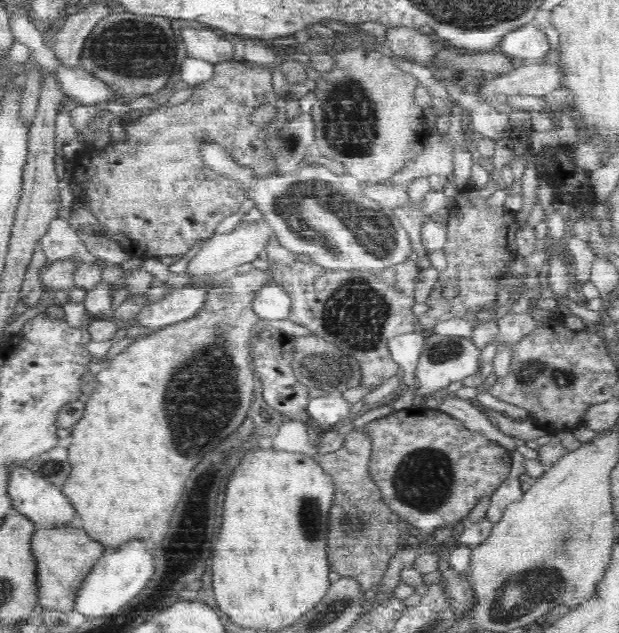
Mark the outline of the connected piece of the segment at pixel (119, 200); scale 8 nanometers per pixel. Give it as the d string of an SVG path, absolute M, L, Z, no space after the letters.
M228 60L218 64L214 64L214 75L210 81L206 81L201 85L193 87L192 97L185 103L174 105L173 107L166 107L153 109L149 114L142 116L136 121L130 122L126 126L126 138L123 141L113 142L104 148L102 153L96 153L90 157L90 163L86 165L86 183L81 185L83 196L88 200L87 209L98 219L100 223L100 229L97 231L98 235L107 237L112 241L116 241L117 244L128 253L130 256L139 258L155 258L171 256L182 256L192 248L194 243L198 240L207 240L216 234L216 223L220 223L226 217L236 213L240 209L240 205L247 199L242 193L242 186L238 182L228 181L224 177L216 177L216 172L206 165L200 157L200 146L204 142L216 142L218 145L224 146L226 151L234 158L234 162L240 164L240 166L252 167L254 169L254 176L258 178L266 177L266 175L278 173L278 164L276 164L276 158L273 155L269 155L267 152L266 139L270 136L278 136L278 132L274 134L274 131L263 131L261 127L256 127L251 121L251 116L258 108L260 103L266 102L272 105L278 105L280 109L284 109L284 101L288 99L286 93L283 92L281 99L276 97L274 91L272 91L274 77L270 77L270 71L260 67L260 65L254 65L254 63L238 62L235 60Z

